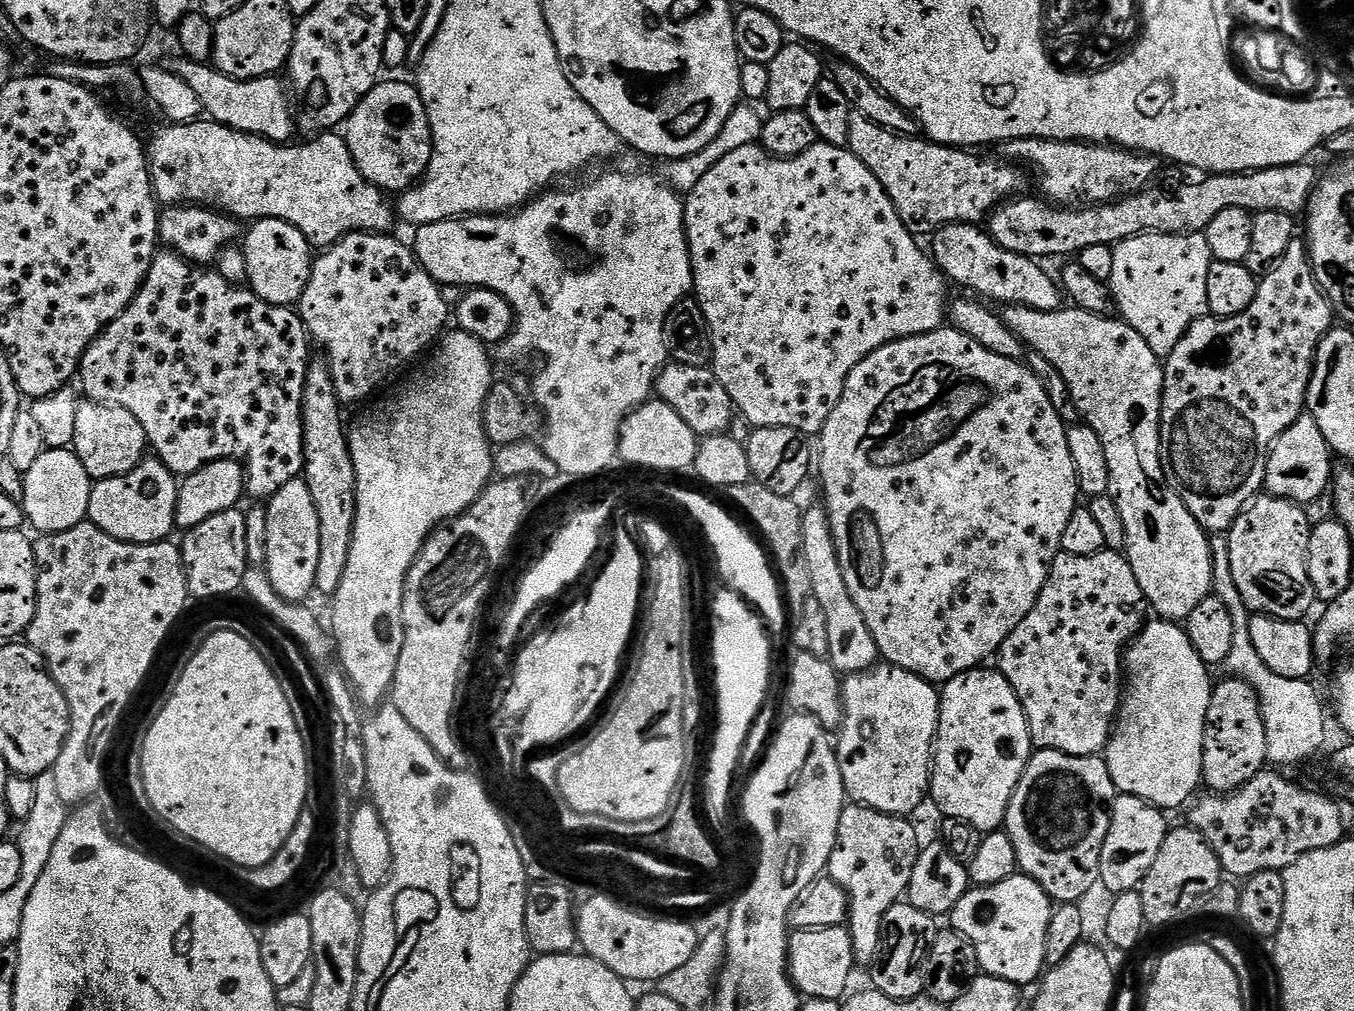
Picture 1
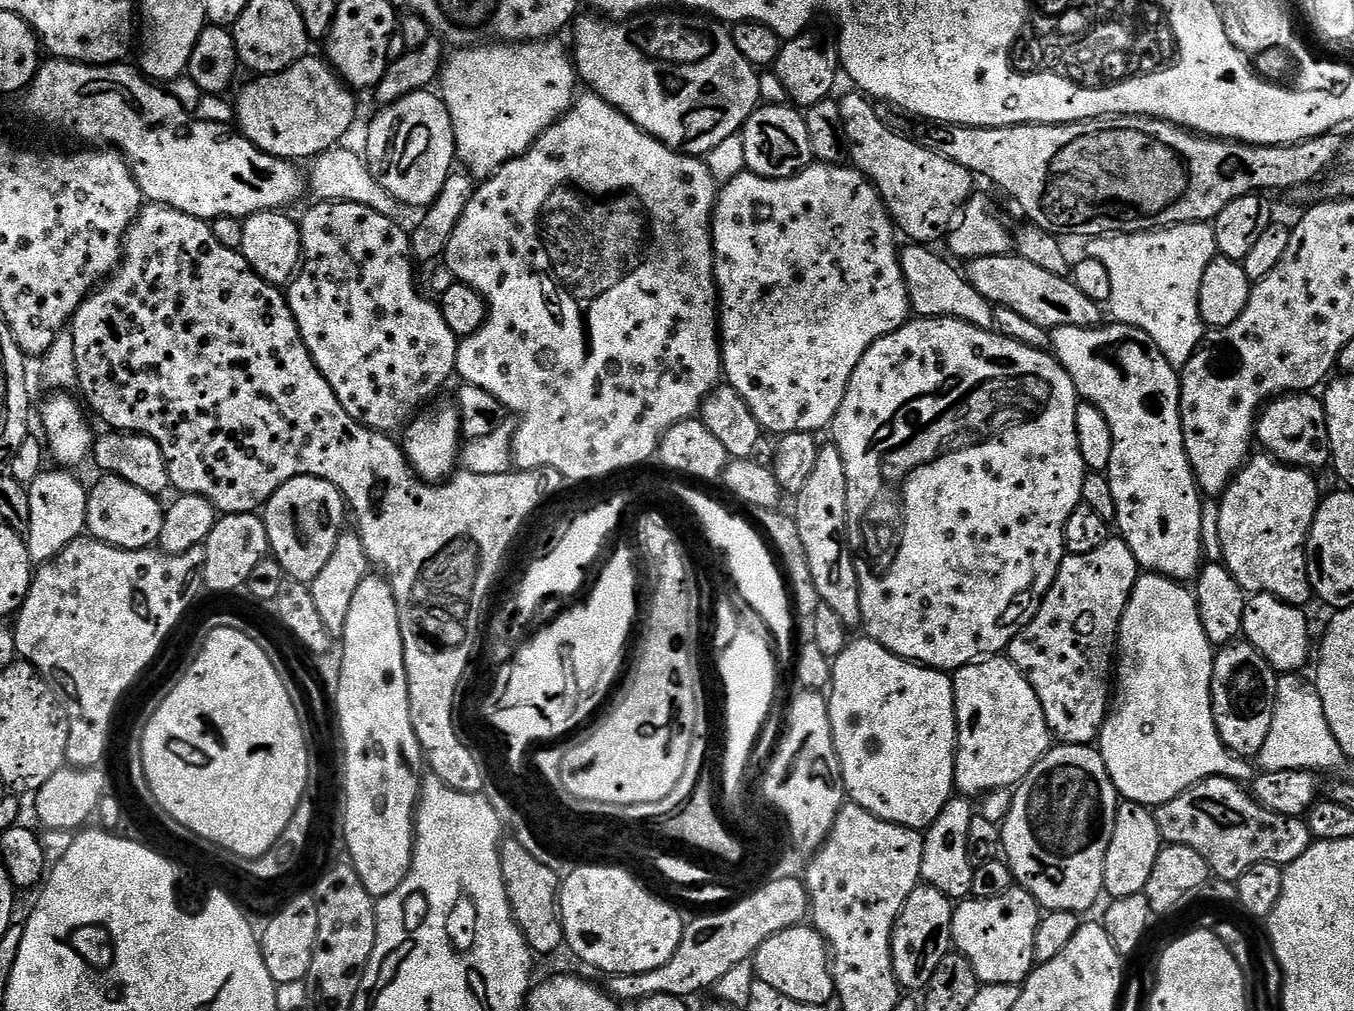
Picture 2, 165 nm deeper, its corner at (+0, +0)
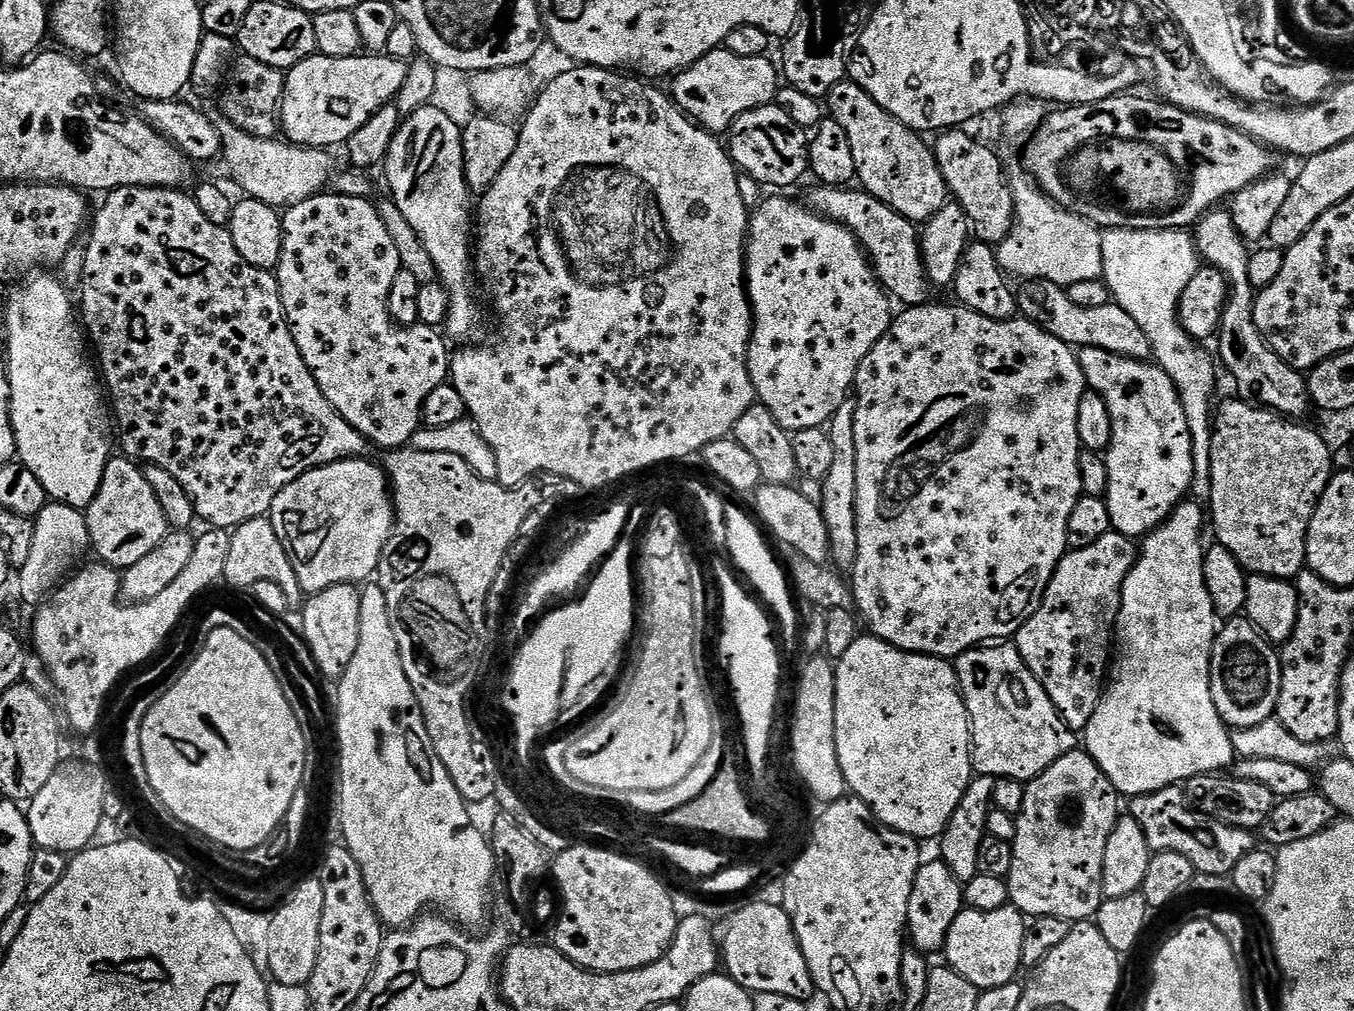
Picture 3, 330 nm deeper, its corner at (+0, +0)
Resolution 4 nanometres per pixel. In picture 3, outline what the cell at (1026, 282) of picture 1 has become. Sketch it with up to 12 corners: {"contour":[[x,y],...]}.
{"contour":[[1048,286],[1031,315],[1073,349],[1148,360],[1152,343],[1115,302],[1078,306]]}

